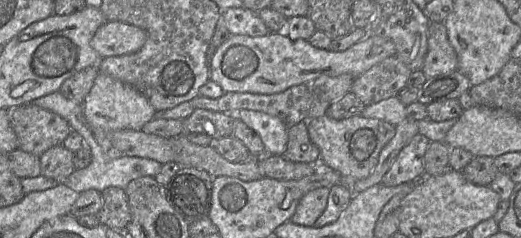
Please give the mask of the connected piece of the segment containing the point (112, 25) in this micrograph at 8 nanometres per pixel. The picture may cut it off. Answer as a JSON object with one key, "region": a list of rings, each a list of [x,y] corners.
{"region":[[[107,21],[95,32],[90,44],[101,58],[105,58],[135,53],[146,40],[146,31],[137,26]]]}

